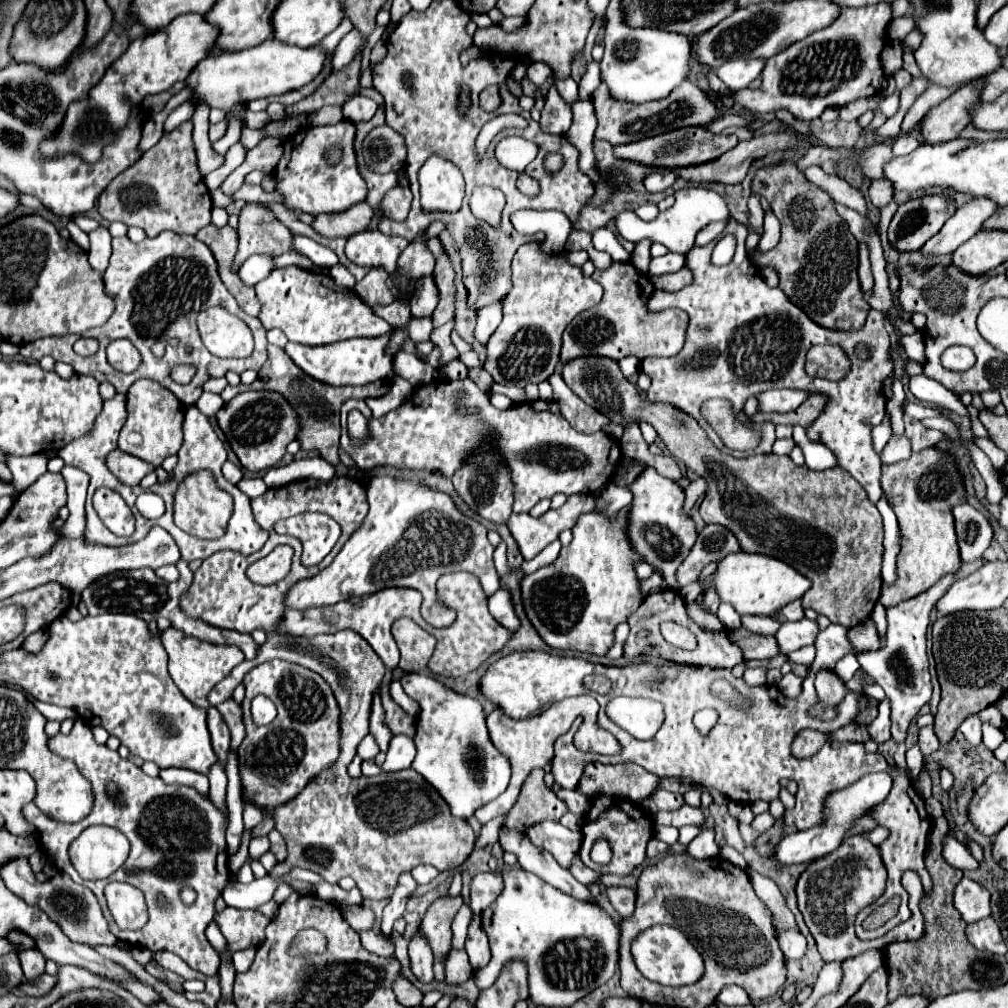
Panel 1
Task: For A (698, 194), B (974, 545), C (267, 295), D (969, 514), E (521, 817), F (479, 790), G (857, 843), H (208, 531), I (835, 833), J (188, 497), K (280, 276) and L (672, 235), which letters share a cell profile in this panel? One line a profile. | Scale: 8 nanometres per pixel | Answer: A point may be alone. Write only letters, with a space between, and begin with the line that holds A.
A L
B D
C K
E
F
G
H J
I

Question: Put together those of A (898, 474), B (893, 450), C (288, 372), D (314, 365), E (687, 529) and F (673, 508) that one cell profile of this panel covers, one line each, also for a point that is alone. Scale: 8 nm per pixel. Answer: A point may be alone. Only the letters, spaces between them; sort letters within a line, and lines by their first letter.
A
B
C
D
E F

